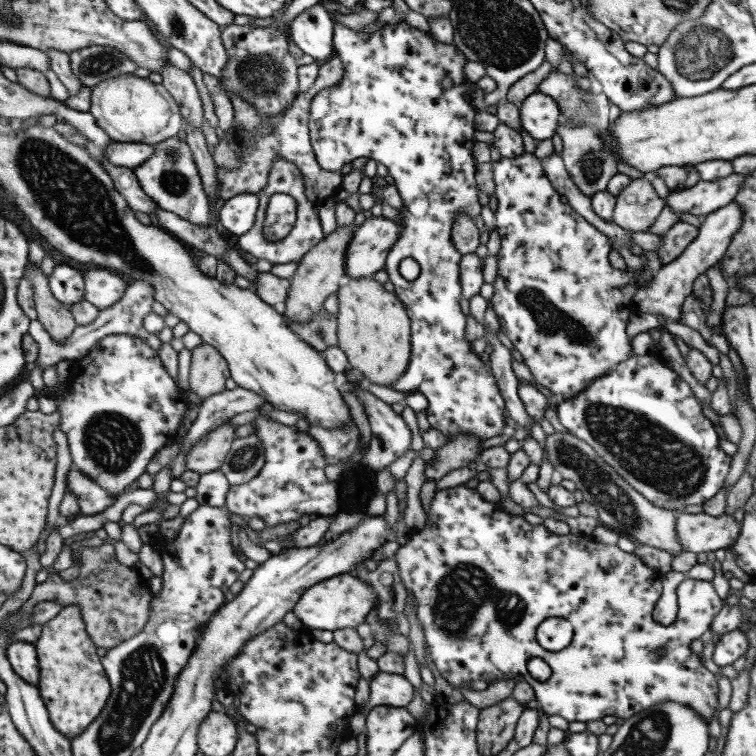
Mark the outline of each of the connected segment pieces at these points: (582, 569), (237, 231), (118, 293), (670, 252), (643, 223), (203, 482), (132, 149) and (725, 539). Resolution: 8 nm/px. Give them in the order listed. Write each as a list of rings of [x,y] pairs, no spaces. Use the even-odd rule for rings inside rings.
[[[466,484],[435,491],[430,510],[425,512],[425,516],[426,525],[411,533],[409,541],[404,545],[400,545],[393,559],[398,564],[400,578],[404,582],[405,589],[414,596],[416,616],[418,616],[418,622],[422,626],[425,642],[428,643],[427,648],[430,651],[430,658],[432,658],[432,662],[436,665],[438,672],[450,685],[467,686],[473,680],[484,680],[484,682],[490,684],[502,680],[512,680],[518,674],[534,689],[535,700],[540,706],[539,710],[543,710],[548,716],[559,714],[569,723],[575,720],[588,722],[602,719],[604,716],[616,716],[618,720],[621,718],[625,720],[630,716],[634,716],[636,712],[641,712],[644,708],[650,708],[656,703],[668,702],[668,700],[670,702],[678,702],[678,704],[688,704],[690,708],[694,708],[700,716],[704,716],[704,720],[710,723],[714,712],[720,708],[718,696],[716,695],[718,694],[718,679],[716,675],[702,665],[699,654],[692,652],[691,644],[694,640],[698,640],[704,632],[710,630],[714,617],[722,610],[722,598],[714,591],[713,581],[696,580],[688,577],[682,580],[676,590],[678,603],[676,620],[672,624],[662,625],[654,620],[652,611],[654,611],[656,601],[660,599],[663,591],[663,574],[657,569],[645,565],[638,555],[622,551],[617,544],[606,545],[600,543],[592,535],[583,536],[572,533],[556,535],[544,525],[528,523],[524,516],[508,514],[508,511],[505,511],[500,502],[495,504],[494,502],[487,502],[476,489],[468,488]],[[552,616],[566,618],[574,626],[574,638],[570,642],[570,646],[566,646],[560,652],[545,650],[536,641],[538,625],[540,622],[544,622],[546,618],[552,618]],[[532,658],[542,658],[550,666],[551,675],[546,681],[538,681],[528,673],[526,664]]]
[[[238,194],[224,202],[218,220],[226,230],[239,237],[254,227],[258,207],[258,195]]]
[[[93,268],[84,279],[84,298],[99,310],[111,307],[122,298],[130,281],[106,268]]]
[[[679,220],[662,235],[662,244],[655,251],[661,265],[672,262],[685,251],[685,248],[697,237],[699,228]]]
[[[636,178],[616,196],[612,222],[632,232],[646,232],[666,201],[652,187],[651,178]]]
[[[220,470],[208,472],[208,474],[200,475],[199,482],[195,487],[196,495],[194,498],[200,505],[225,507],[228,491],[231,490],[231,487],[228,478]]]
[[[112,141],[101,154],[106,156],[113,166],[134,170],[148,161],[154,149],[156,146],[152,144]]]
[[[680,513],[676,518],[676,538],[688,552],[714,552],[734,544],[740,535],[740,524],[733,516],[714,518],[708,514]]]

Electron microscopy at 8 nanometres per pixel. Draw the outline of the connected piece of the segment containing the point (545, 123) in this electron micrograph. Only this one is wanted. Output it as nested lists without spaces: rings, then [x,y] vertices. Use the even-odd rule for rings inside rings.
[[[536,91],[521,102],[519,118],[524,130],[539,142],[554,136],[562,114],[551,96]]]

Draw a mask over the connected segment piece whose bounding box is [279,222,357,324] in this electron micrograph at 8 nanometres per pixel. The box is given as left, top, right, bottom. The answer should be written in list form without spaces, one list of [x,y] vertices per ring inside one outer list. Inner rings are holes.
[[[354,223],[336,229],[314,245],[298,263],[290,278],[290,288],[285,302],[279,308],[284,319],[296,319],[300,324],[312,319],[323,308],[324,301],[334,294],[346,279],[346,250],[357,226]]]

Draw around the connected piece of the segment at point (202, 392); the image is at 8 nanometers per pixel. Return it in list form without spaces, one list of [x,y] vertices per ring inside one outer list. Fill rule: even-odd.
[[[198,345],[191,350],[190,390],[203,401],[225,390],[226,380],[231,378],[224,357],[212,345]]]

